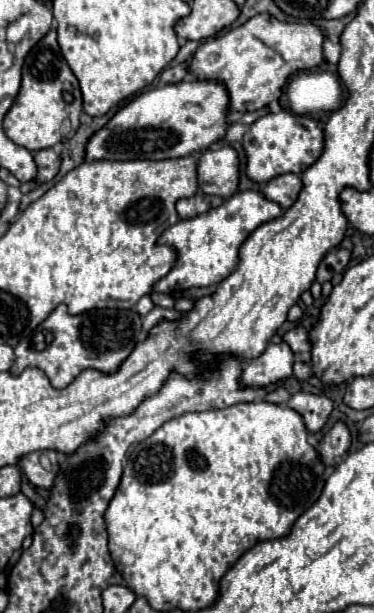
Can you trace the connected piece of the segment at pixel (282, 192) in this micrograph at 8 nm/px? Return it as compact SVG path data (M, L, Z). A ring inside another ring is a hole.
M282 174L282 176L272 178L266 184L264 196L270 198L272 202L280 204L286 210L296 202L300 190L302 190L302 178L298 174Z

